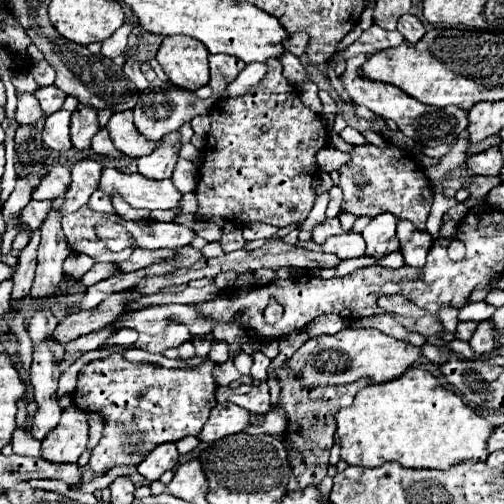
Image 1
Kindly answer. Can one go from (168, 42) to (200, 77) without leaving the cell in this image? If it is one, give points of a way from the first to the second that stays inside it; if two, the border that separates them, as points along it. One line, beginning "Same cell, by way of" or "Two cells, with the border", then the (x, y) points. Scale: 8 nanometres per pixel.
Same cell, by way of (178, 47), (195, 79)

